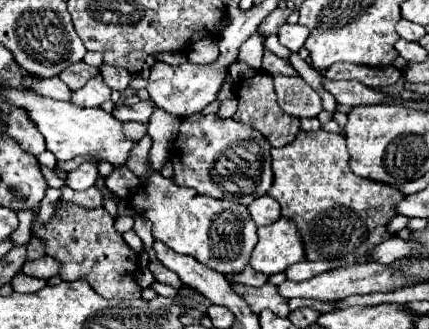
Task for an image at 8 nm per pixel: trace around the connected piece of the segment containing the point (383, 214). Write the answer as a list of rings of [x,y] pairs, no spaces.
[[[299,131],[293,143],[271,149],[271,159],[275,179],[269,195],[279,201],[281,215],[297,225],[305,259],[329,261],[337,267],[373,261],[371,249],[391,239],[387,223],[397,215],[395,205],[405,195],[395,187],[353,175],[341,133]]]

